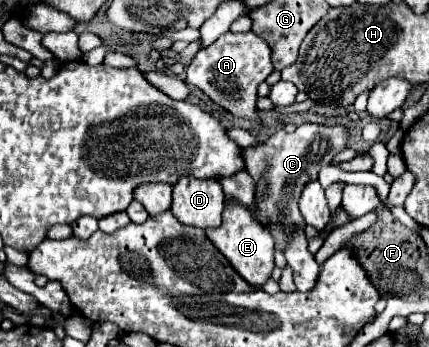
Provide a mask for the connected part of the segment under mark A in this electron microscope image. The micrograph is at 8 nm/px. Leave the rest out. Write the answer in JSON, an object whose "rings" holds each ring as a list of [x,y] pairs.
{"rings":[[[224,33],[210,47],[198,51],[186,67],[186,81],[204,91],[216,105],[230,111],[234,117],[258,119],[258,85],[274,71],[270,61],[270,47],[256,33]]]}

